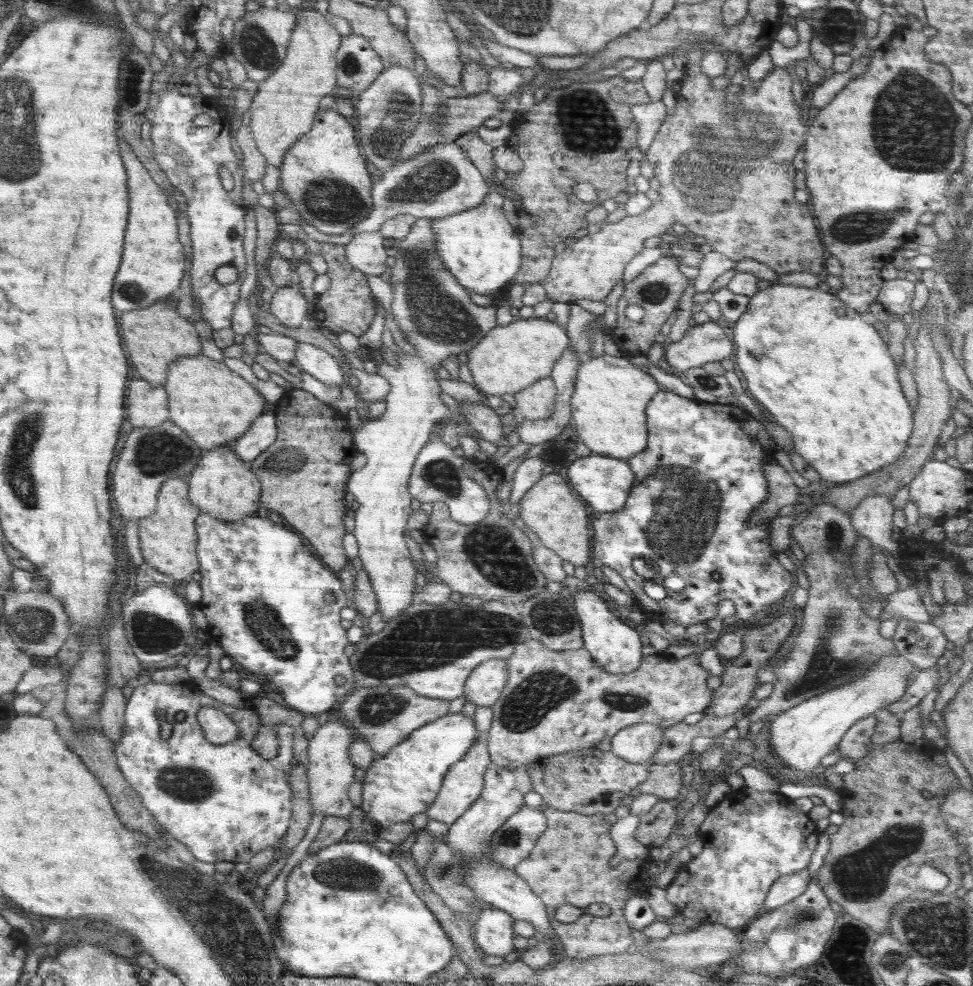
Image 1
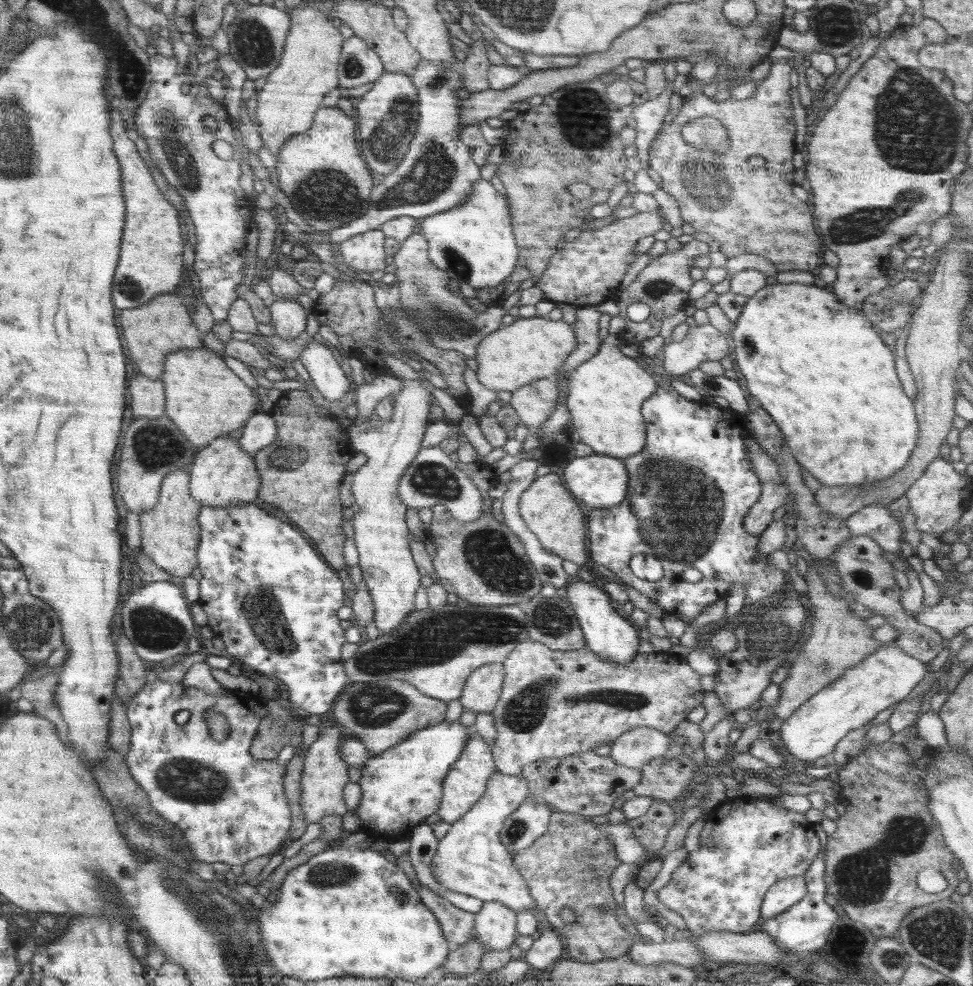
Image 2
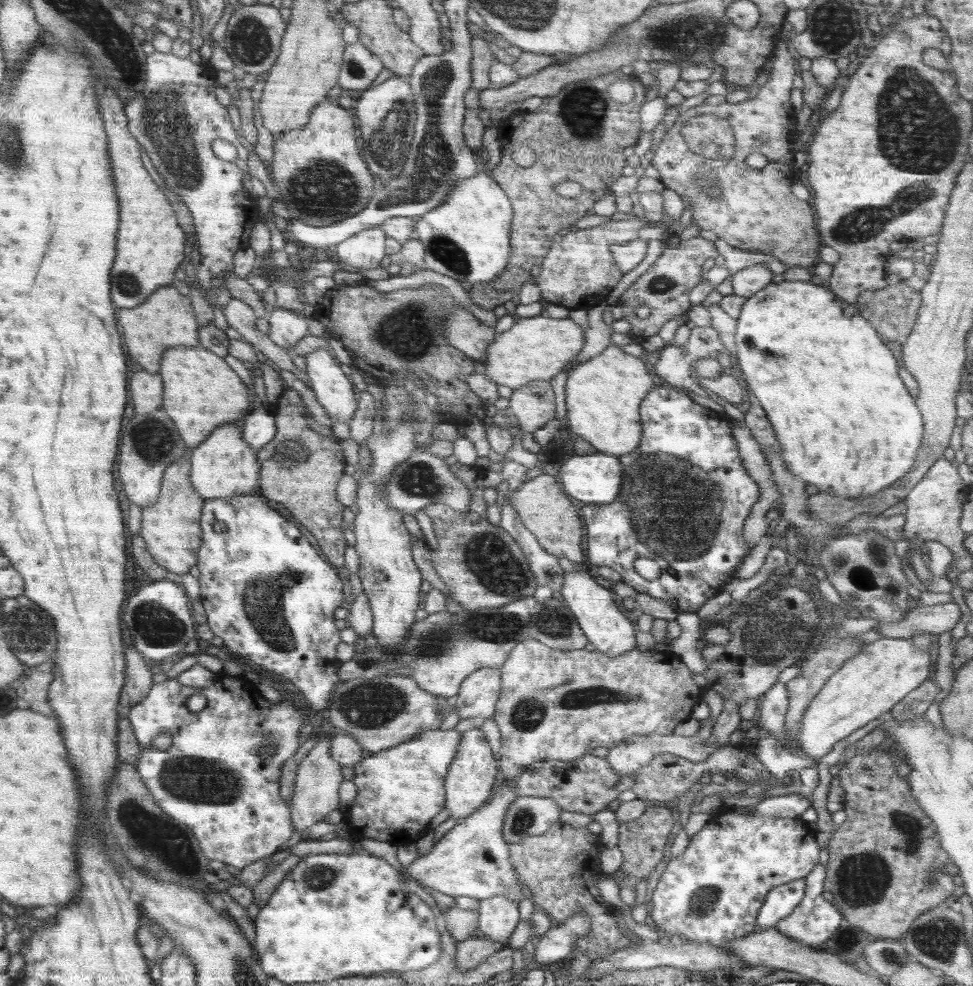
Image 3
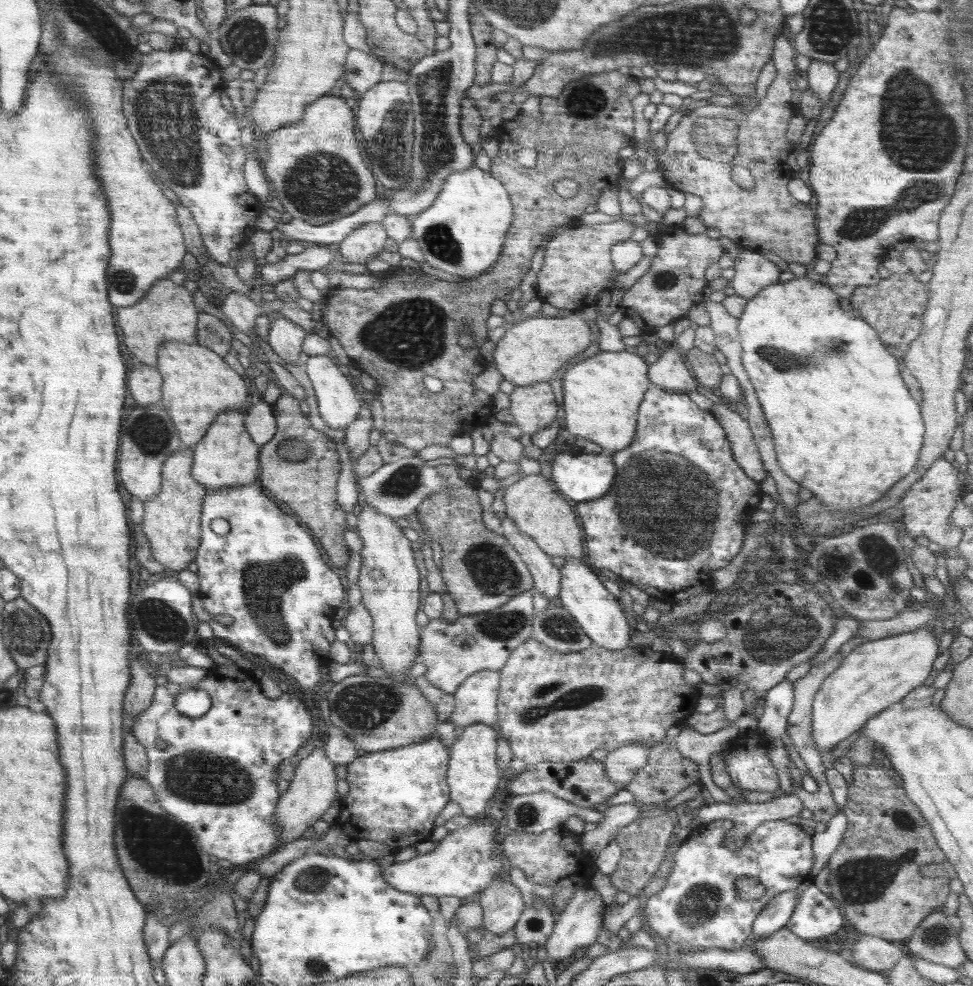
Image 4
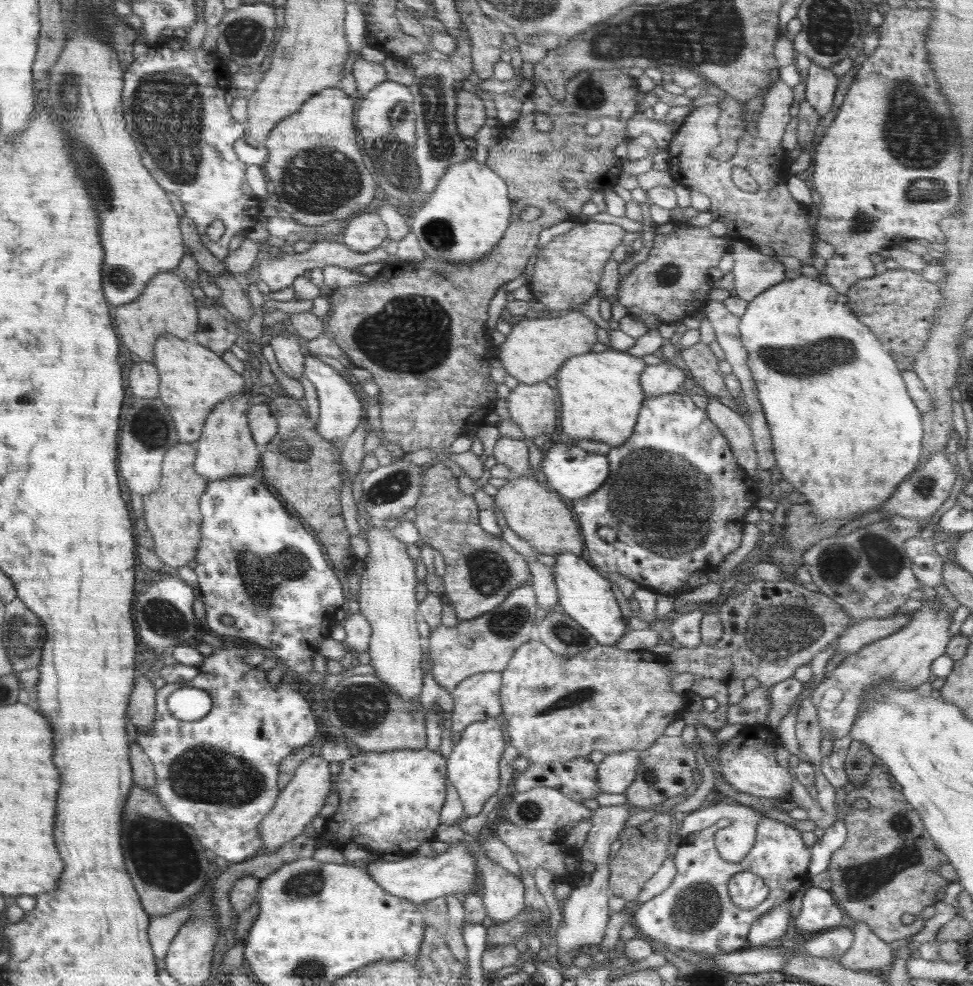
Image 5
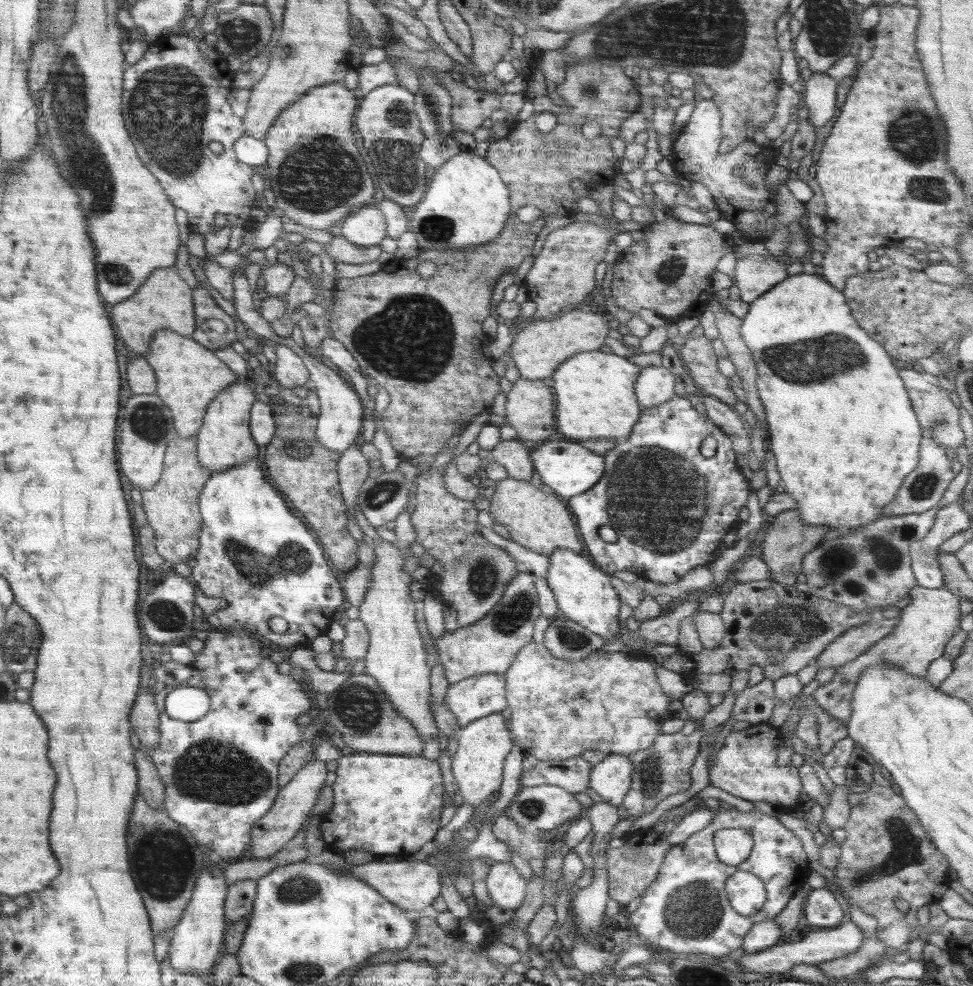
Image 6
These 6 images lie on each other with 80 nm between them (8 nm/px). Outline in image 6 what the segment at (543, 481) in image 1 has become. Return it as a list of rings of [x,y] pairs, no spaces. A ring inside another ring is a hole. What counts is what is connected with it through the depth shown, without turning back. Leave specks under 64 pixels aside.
[[[511,477],[498,481],[495,488],[489,512],[494,524],[506,526],[512,541],[546,556],[561,548],[581,552],[582,542],[578,540],[572,514],[568,512],[568,506],[558,500],[557,495],[544,494],[530,482]]]

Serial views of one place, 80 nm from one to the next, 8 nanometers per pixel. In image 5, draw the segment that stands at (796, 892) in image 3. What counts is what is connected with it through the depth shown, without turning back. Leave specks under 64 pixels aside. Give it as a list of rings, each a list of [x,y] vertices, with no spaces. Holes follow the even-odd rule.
[[[785,900],[774,907],[770,913],[764,914],[764,917],[751,927],[748,945],[769,947],[773,942],[777,942],[791,925],[791,911],[790,901]]]

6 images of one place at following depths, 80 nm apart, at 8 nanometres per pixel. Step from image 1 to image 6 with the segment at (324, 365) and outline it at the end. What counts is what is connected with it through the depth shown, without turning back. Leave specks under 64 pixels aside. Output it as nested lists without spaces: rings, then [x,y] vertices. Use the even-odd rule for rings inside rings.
[[[281,339],[281,342],[287,343],[296,350],[303,362],[306,364],[311,375],[310,384],[314,386],[321,404],[320,414],[318,414],[318,429],[315,432],[316,439],[322,447],[328,450],[334,450],[336,453],[344,453],[344,450],[350,449],[356,444],[356,438],[360,434],[360,422],[362,422],[362,404],[360,398],[352,388],[348,388],[338,374],[334,374],[328,366],[322,364],[322,358],[309,350],[298,348],[296,344],[288,339]]]

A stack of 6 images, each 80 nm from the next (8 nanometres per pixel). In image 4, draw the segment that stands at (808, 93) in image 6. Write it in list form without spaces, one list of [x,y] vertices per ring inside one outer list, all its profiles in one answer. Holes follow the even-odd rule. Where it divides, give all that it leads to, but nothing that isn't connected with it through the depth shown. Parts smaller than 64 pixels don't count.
[[[811,59],[806,74],[808,89],[822,101],[822,104],[831,100],[832,92],[836,88],[838,80],[840,80],[838,75],[839,72],[833,64]]]

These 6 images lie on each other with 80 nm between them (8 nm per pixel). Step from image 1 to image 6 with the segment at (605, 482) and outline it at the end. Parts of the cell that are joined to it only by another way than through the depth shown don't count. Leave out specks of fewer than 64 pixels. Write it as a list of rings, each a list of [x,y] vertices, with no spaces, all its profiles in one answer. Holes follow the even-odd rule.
[[[566,440],[546,442],[542,446],[530,449],[530,461],[543,484],[550,486],[557,496],[565,500],[587,493],[606,472],[604,456],[595,454],[594,451],[587,450],[576,442],[566,442]]]

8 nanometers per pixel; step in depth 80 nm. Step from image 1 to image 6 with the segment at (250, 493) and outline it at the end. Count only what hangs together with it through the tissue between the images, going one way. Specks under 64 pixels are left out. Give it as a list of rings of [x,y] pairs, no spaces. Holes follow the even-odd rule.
[[[241,379],[218,392],[208,404],[196,438],[200,466],[210,470],[210,474],[230,470],[258,456],[258,446],[250,438],[250,428],[248,428],[248,416],[254,402],[256,398],[248,388],[248,382]]]

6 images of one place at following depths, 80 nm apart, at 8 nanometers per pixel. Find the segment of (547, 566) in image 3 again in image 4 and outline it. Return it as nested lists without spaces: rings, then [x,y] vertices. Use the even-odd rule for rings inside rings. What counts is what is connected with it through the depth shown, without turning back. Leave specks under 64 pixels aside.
[[[513,518],[501,520],[500,533],[518,551],[531,575],[534,576],[534,587],[549,601],[556,601],[561,587],[560,568],[552,565],[551,555],[546,554],[536,541],[516,528]]]

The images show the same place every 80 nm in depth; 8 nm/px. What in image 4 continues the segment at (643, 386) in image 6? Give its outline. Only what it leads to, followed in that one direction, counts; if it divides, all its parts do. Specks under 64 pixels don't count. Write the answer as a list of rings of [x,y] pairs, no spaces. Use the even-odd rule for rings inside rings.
[[[675,345],[662,346],[662,353],[656,359],[654,364],[651,364],[650,372],[647,374],[648,380],[653,386],[663,388],[664,390],[696,390],[698,380],[693,376],[690,367],[688,366],[683,352]]]

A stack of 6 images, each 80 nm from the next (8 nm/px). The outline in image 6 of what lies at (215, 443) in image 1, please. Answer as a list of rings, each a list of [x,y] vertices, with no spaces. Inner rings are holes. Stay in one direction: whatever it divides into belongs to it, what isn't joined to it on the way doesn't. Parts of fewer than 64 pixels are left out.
[[[160,329],[154,334],[154,340],[143,357],[155,369],[156,378],[160,378],[158,380],[160,398],[168,402],[174,415],[174,426],[179,438],[196,437],[210,401],[222,389],[243,379],[236,378],[234,371],[228,368],[214,351],[191,336],[181,335],[170,329]]]

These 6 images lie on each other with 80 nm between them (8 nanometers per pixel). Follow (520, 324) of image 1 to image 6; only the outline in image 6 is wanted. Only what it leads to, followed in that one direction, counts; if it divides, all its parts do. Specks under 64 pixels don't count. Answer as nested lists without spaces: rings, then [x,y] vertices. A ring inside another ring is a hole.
[[[589,307],[577,308],[576,310],[562,313],[559,317],[552,320],[528,320],[526,325],[520,326],[517,331],[514,331],[513,343],[509,348],[509,352],[518,368],[522,379],[538,380],[546,377],[551,377],[552,373],[568,358],[574,357],[576,354],[580,354],[588,351],[600,351],[600,348],[604,346],[604,340],[608,336],[610,328],[608,328],[608,320],[602,316],[602,309],[591,311]]]

